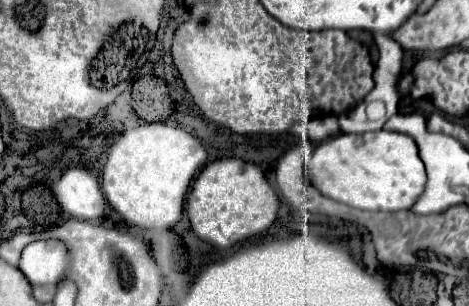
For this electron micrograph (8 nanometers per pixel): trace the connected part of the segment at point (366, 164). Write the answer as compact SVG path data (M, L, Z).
M401 132L339 134L321 142L307 158L307 176L317 190L341 204L359 210L409 210L425 188L425 166L417 154L417 144Z

